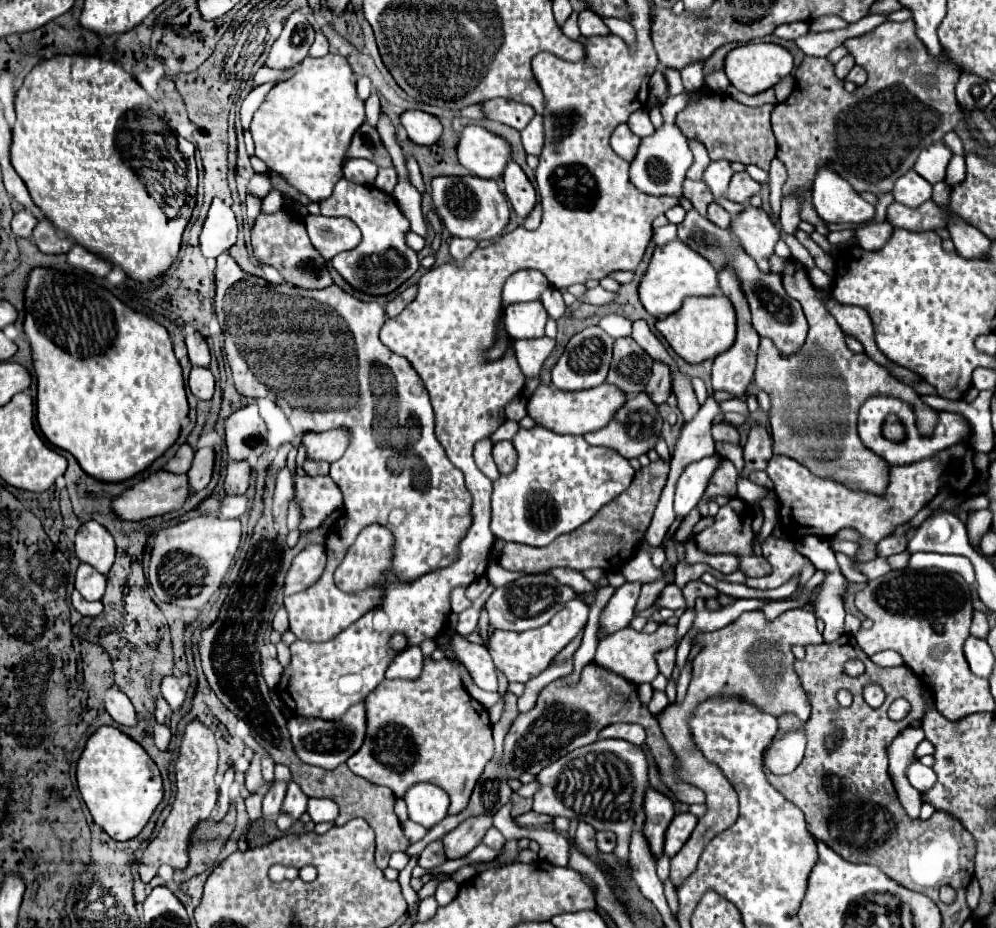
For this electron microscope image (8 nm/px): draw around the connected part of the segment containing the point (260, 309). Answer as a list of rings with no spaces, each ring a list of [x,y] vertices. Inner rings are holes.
[[[227,252],[217,256],[215,286],[215,314],[223,330],[225,354],[233,372],[235,388],[247,398],[269,398],[285,408],[289,406],[295,434],[325,432],[331,428],[349,430],[349,448],[345,456],[331,464],[331,478],[345,496],[345,512],[329,526],[325,542],[325,572],[307,590],[285,596],[291,632],[299,640],[325,642],[343,632],[371,608],[383,604],[383,588],[343,592],[333,582],[335,568],[341,564],[349,546],[365,526],[381,524],[391,530],[393,574],[399,582],[415,582],[423,574],[447,568],[449,562],[457,560],[459,544],[473,522],[473,498],[465,486],[463,472],[449,462],[443,446],[435,438],[433,408],[419,374],[413,370],[407,358],[393,354],[379,340],[379,330],[385,322],[385,310],[377,302],[361,302],[335,284],[325,290],[301,290],[289,284],[271,286],[261,278],[245,274]],[[333,388],[357,388],[357,392],[347,392],[345,396],[337,398],[333,396]]]

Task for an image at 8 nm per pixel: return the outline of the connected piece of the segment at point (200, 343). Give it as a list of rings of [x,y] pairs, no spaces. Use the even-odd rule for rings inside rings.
[[[189,332],[185,336],[185,344],[187,344],[189,360],[193,366],[209,366],[209,348],[207,348],[207,342],[201,334]]]

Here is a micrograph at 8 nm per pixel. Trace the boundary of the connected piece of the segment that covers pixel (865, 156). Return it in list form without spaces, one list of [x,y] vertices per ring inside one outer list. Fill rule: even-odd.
[[[913,20],[883,22],[869,34],[851,38],[847,46],[849,52],[855,56],[857,64],[861,64],[869,74],[863,86],[855,88],[855,92],[851,94],[845,92],[837,76],[823,74],[823,58],[805,56],[799,68],[795,70],[797,84],[793,94],[783,104],[777,104],[771,112],[771,128],[779,146],[777,158],[785,162],[789,172],[789,178],[783,186],[783,196],[801,194],[801,220],[815,224],[817,232],[823,236],[829,236],[829,230],[811,204],[813,180],[821,166],[835,170],[857,192],[891,192],[895,180],[913,168],[919,150],[933,142],[941,142],[943,136],[951,132],[957,122],[963,120],[963,112],[955,100],[955,81],[959,80],[960,72],[944,53],[938,63],[929,58],[925,46],[921,46],[921,40],[915,36]]]

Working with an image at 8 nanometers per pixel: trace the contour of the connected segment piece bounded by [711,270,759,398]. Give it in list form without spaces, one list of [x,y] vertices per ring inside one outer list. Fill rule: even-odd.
[[[721,270],[719,272],[719,286],[723,290],[723,294],[733,302],[735,314],[737,314],[737,338],[733,342],[733,346],[725,352],[721,352],[715,360],[713,360],[713,370],[711,370],[711,384],[713,390],[729,390],[733,392],[737,398],[741,398],[749,386],[749,382],[753,380],[755,374],[755,364],[757,364],[757,348],[759,348],[759,334],[753,330],[751,326],[751,314],[749,314],[749,306],[745,302],[745,296],[741,294],[741,288],[737,284],[737,278],[731,270]]]

